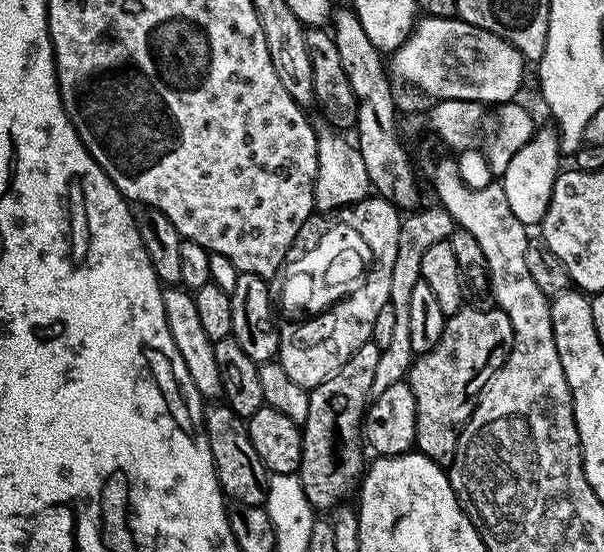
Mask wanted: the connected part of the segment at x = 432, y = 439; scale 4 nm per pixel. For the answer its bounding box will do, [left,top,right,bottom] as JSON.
[408,304,513,468]

